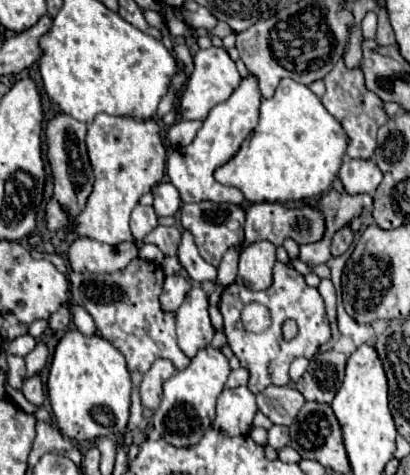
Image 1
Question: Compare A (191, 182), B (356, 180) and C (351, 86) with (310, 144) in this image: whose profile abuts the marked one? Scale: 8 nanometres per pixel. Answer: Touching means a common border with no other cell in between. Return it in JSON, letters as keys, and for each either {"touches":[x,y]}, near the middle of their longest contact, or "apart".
{"A":{"touches":[233,156]},"B":{"touches":[339,167]},"C":{"touches":[339,122]}}

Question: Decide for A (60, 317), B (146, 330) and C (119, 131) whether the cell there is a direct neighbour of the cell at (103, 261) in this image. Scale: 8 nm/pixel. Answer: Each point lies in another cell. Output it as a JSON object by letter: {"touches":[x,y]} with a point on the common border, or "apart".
{"A":"apart","B":{"touches":[103,273]},"C":{"touches":[102,242]}}

